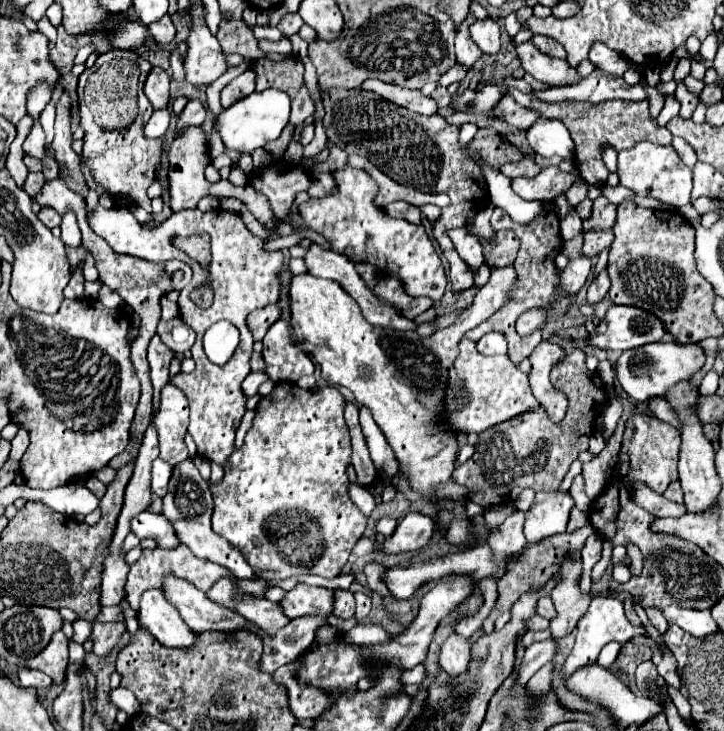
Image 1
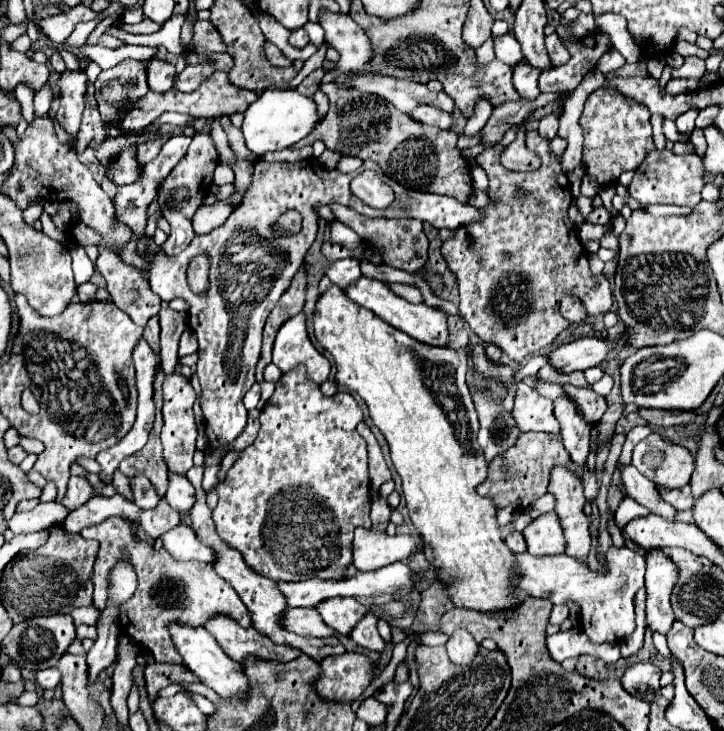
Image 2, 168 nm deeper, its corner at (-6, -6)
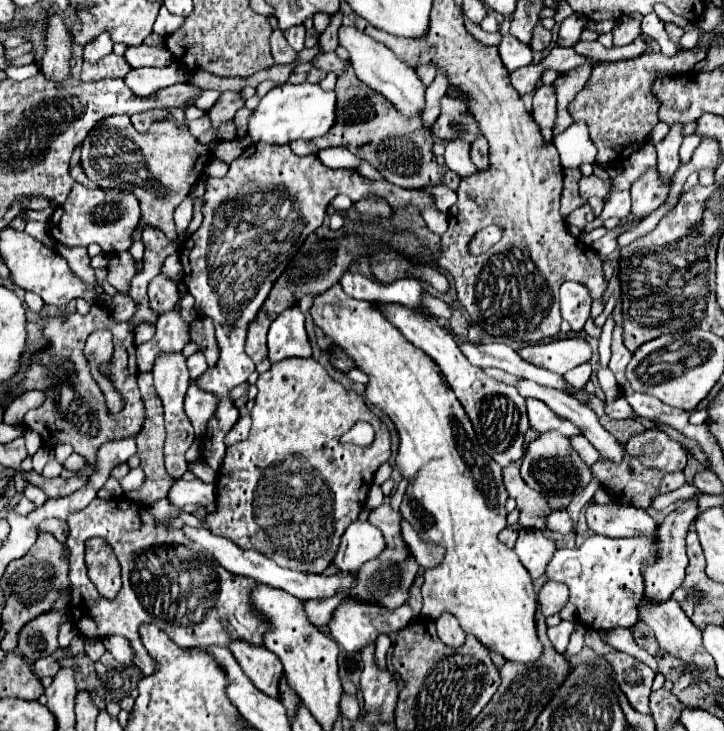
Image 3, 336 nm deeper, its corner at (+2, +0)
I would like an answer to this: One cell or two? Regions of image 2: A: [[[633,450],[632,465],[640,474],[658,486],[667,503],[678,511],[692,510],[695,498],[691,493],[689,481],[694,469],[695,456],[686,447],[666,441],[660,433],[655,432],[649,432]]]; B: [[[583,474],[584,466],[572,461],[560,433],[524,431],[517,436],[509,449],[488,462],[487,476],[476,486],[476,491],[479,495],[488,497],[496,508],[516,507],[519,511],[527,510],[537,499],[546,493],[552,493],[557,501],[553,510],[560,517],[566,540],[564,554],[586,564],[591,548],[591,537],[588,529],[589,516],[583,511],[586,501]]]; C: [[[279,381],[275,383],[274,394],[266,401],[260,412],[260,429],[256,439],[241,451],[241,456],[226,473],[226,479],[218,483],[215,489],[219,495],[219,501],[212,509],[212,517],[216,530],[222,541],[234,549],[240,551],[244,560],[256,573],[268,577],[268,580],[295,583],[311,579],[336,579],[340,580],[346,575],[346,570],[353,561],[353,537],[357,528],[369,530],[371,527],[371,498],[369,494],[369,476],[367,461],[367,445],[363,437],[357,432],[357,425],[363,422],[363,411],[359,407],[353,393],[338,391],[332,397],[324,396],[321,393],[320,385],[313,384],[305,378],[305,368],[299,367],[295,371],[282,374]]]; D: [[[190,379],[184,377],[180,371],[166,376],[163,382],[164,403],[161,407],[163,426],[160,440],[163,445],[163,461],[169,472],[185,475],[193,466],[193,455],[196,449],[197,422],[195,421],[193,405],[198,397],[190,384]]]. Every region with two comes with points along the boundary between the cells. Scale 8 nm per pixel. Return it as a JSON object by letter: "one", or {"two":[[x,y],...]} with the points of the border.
{"A":{"two":[[689,484],[673,489],[663,485],[658,486]]},"B":{"two":[[581,477],[564,467],[557,466],[551,471],[549,476],[547,484],[549,491]]},"C":"one","D":"one"}

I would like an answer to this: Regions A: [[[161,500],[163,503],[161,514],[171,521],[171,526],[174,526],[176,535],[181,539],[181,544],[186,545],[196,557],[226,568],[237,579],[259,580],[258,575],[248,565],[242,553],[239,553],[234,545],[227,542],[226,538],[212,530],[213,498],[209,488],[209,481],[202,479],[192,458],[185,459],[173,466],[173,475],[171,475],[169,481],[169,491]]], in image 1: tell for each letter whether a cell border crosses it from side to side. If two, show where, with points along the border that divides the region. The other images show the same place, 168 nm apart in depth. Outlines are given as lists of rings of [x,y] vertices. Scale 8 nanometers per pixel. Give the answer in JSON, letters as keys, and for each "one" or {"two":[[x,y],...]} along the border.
{"A":"one"}

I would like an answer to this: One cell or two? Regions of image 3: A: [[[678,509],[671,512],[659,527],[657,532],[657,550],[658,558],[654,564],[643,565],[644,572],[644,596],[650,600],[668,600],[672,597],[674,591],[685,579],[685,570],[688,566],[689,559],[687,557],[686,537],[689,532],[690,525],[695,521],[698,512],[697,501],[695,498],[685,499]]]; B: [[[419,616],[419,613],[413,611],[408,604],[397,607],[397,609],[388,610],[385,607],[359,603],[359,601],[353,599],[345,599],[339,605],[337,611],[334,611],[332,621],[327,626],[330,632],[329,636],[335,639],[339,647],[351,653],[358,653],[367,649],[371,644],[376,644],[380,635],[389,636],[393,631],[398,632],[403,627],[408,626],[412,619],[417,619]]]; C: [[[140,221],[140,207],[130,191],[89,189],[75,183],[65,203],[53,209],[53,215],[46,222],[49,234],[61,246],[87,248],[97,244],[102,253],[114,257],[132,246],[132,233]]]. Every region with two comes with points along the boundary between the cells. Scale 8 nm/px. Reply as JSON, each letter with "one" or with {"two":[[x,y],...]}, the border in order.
{"A":"one","B":"one","C":"one"}

